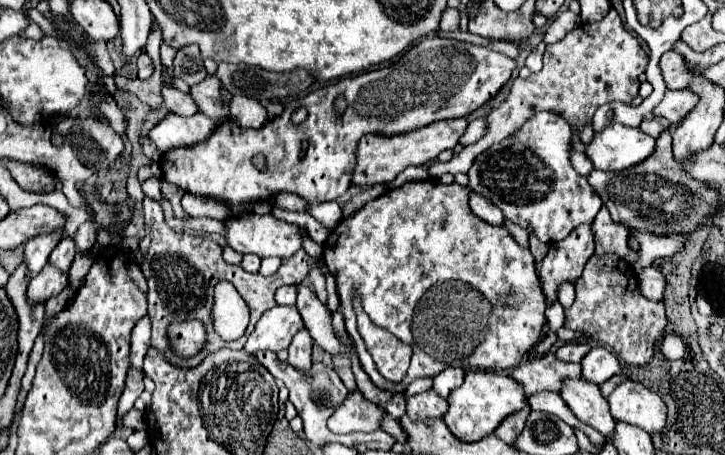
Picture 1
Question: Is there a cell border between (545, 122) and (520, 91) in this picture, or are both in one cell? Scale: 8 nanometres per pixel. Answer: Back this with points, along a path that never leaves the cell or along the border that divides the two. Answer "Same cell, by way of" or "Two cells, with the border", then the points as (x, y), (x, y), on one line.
Two cells, with the border (473, 160), (480, 153), (488, 149), (488, 147), (501, 143), (506, 137), (513, 135), (536, 113), (547, 111), (561, 115), (571, 126)

